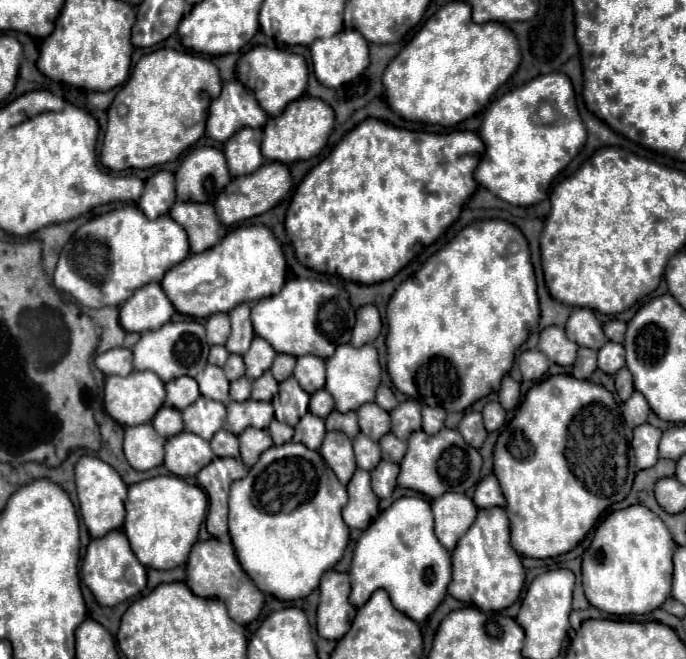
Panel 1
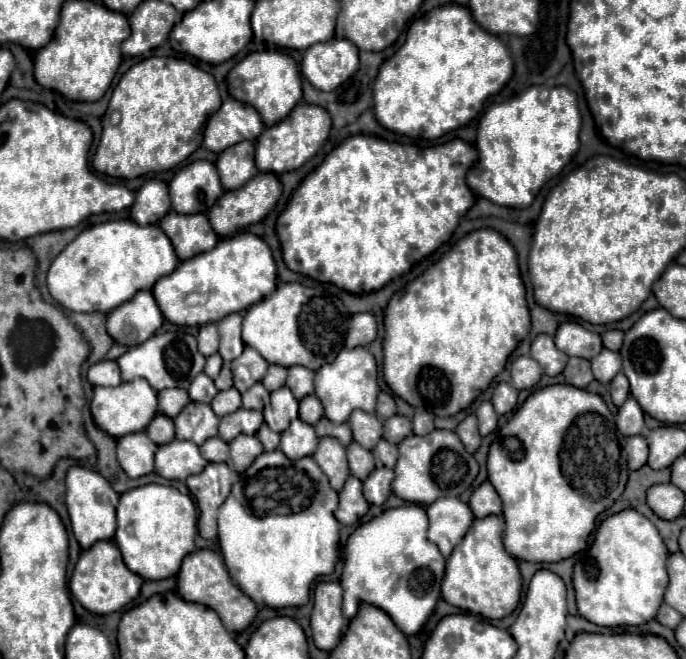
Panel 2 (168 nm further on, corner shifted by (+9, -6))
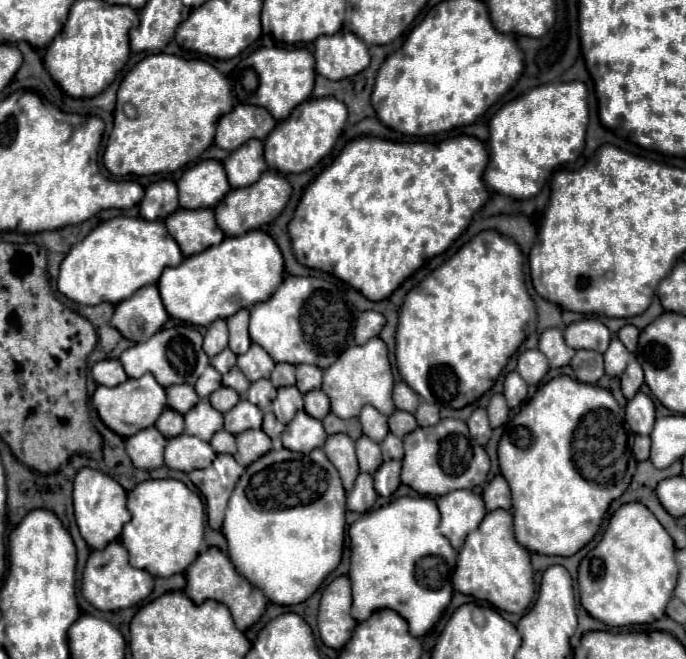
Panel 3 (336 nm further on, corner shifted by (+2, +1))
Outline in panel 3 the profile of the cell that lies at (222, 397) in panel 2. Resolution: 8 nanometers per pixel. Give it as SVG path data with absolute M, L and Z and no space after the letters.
M220 387L220 389L216 389L216 391L208 397L208 401L210 401L210 405L212 405L214 409L218 409L220 413L228 413L228 411L240 401L240 395L238 395L234 389L230 389L230 387Z

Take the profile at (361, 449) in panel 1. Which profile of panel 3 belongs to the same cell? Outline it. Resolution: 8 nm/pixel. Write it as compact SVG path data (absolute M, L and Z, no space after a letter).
M362 435L356 441L356 455L358 455L358 463L360 463L360 471L374 475L376 469L382 465L382 453L380 453L380 445L370 441L366 435Z

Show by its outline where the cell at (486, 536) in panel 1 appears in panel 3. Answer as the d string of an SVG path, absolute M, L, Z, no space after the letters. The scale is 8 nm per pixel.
M496 509L486 513L482 525L466 537L462 551L457 551L452 585L464 595L472 595L478 601L488 601L496 609L508 613L524 613L534 597L534 571L530 563L530 551L518 545L512 529L512 513Z

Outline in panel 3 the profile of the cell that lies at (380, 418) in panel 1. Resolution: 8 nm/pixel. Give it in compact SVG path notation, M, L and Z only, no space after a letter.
M366 405L362 409L360 423L362 423L364 435L370 437L376 443L380 443L386 437L386 433L388 433L388 417L378 413L378 409L374 409L372 405Z

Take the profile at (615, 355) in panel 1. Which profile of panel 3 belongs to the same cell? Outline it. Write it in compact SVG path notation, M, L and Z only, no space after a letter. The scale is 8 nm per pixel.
M612 337L610 347L608 347L608 351L604 353L606 373L608 373L610 377L618 377L618 375L626 369L628 361L630 361L628 349L622 345L622 341L618 341L618 337Z

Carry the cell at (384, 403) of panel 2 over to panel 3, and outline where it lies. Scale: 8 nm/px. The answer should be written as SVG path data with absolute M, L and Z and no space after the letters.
M402 381L402 383L396 383L396 385L394 385L394 403L396 403L396 409L414 413L416 407L418 407L418 403L420 403L420 397L418 397L418 393L414 393L414 391Z

